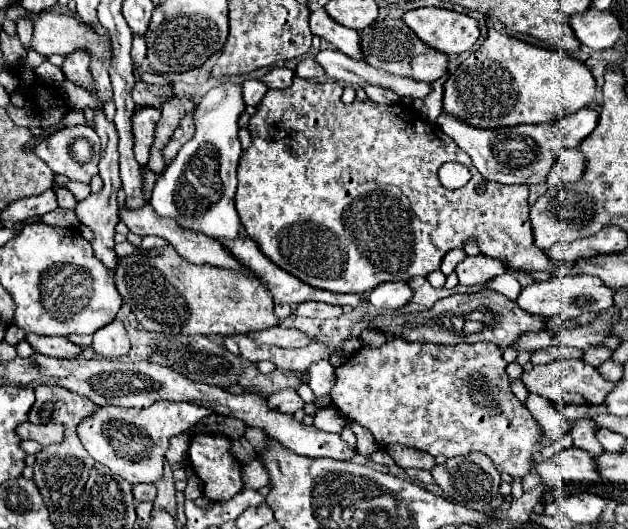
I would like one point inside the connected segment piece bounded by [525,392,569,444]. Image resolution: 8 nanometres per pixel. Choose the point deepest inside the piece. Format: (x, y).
(553, 425)

